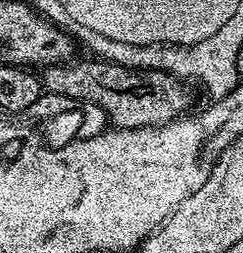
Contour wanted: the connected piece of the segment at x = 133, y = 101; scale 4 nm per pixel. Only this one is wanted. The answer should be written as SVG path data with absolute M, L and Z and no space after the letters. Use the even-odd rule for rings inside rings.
M101 58L90 60L75 59L64 64L51 64L41 73L40 79L45 91L64 94L75 102L95 104L104 110L107 121L116 128L153 128L160 124L169 124L179 119L187 111L190 104L190 92L187 81L171 72L161 72L159 68L128 68L125 64L115 64Z

